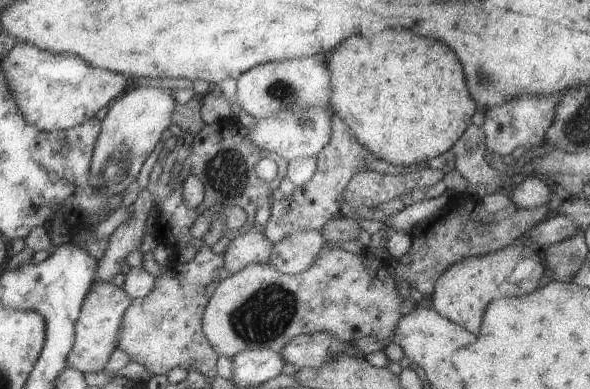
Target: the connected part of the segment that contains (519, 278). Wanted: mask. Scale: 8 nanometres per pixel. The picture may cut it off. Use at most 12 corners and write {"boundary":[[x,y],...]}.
{"boundary":[[514,243],[450,263],[432,308],[476,334],[491,300],[534,292],[544,267]]}

